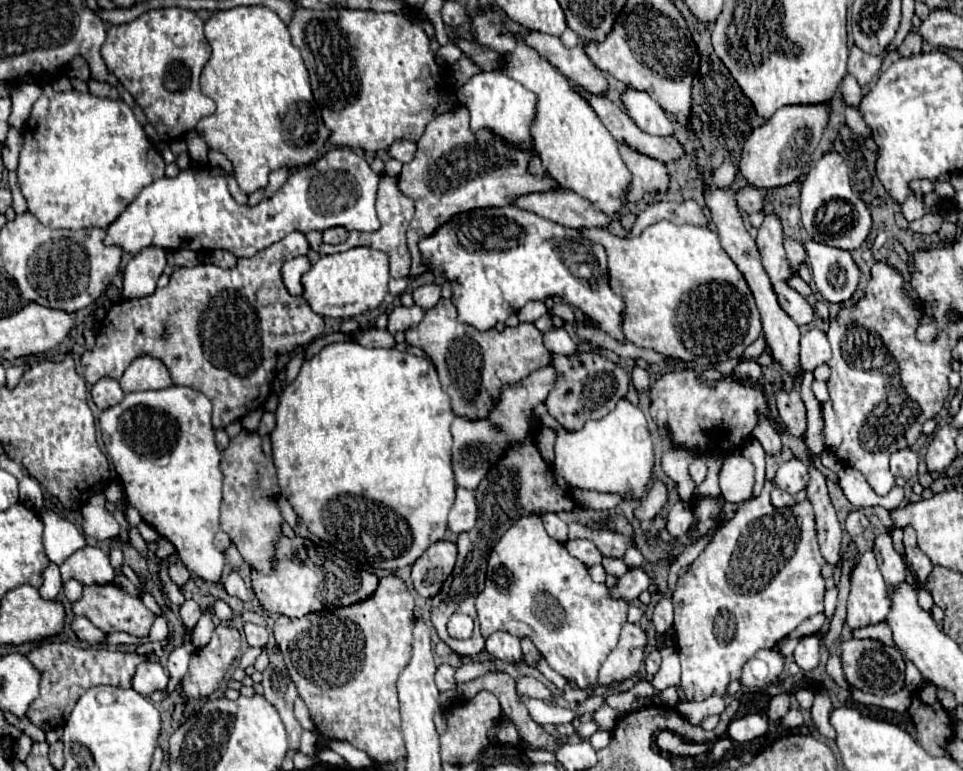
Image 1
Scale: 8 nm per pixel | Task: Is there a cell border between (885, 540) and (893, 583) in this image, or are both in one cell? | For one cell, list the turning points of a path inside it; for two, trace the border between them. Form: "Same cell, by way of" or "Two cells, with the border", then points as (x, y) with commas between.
Same cell, by way of (889, 562)

